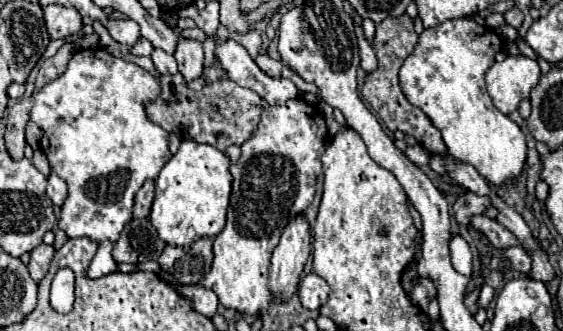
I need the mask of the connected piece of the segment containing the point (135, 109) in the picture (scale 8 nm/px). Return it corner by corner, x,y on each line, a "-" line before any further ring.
98,47
96,51
78,51
70,59
68,69
58,79
44,85
34,97
30,121
34,121
44,131
40,149
48,157
52,171
68,183
68,199
62,205
58,227
68,237
90,237
100,243
92,265
86,271
88,279
98,279
118,269
116,261
112,259
112,249
124,225
132,221
134,195
146,179
156,179
160,169
172,157
172,153
168,151
168,133
148,121
144,111
144,103
154,101
158,95
160,83
154,75
134,63
112,57

